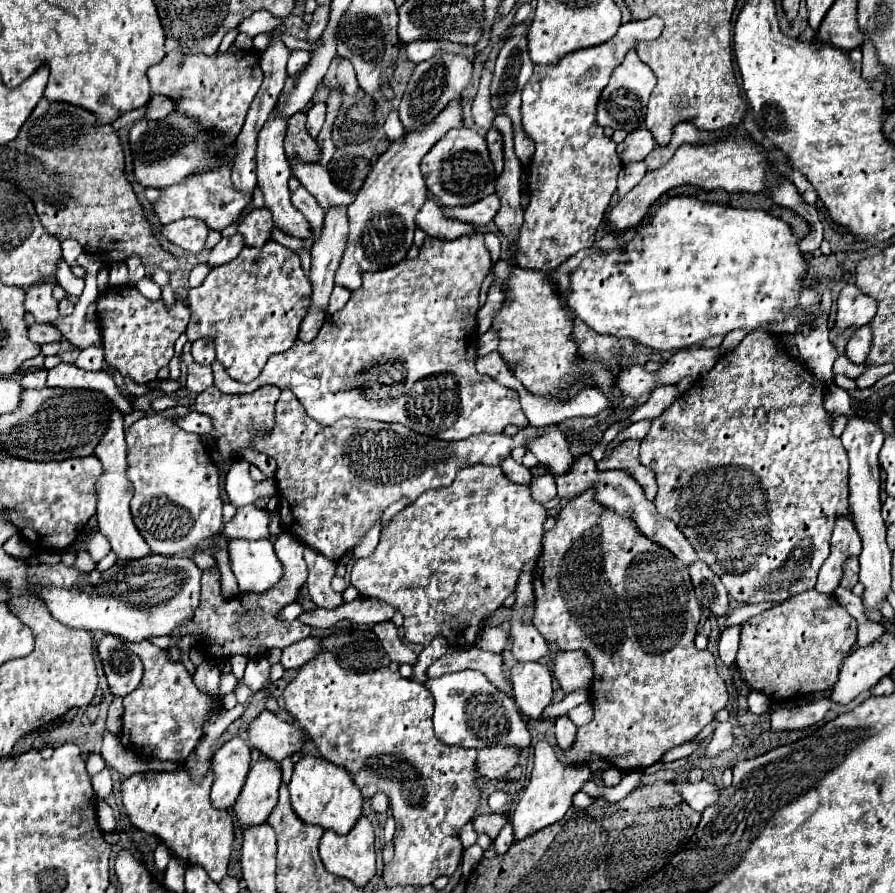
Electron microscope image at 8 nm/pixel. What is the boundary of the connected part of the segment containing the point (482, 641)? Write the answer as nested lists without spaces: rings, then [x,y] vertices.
[[[483,627],[479,631],[479,641],[477,645],[481,649],[493,651],[493,653],[501,653],[507,645],[507,631],[499,629],[499,627]]]

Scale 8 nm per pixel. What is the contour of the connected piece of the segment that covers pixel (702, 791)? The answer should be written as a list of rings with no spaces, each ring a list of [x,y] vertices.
[[[677,771],[675,777],[671,779],[671,785],[675,787],[675,791],[683,797],[683,801],[695,809],[695,811],[703,811],[709,803],[717,801],[719,795],[719,787],[709,783],[709,781],[699,781],[699,783],[687,783],[687,771]]]

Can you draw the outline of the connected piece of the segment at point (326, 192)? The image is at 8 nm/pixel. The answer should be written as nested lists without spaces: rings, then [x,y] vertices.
[[[291,157],[289,169],[291,169],[291,175],[301,181],[301,185],[317,199],[317,203],[323,209],[329,209],[333,205],[349,205],[353,201],[351,193],[335,187],[327,169],[321,167],[319,163],[309,163],[309,161],[303,161],[301,157]]]

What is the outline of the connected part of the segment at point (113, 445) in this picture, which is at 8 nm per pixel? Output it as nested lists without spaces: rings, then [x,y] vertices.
[[[113,411],[111,415],[111,423],[109,423],[109,431],[105,433],[105,439],[101,439],[101,443],[97,445],[95,457],[103,463],[105,473],[99,479],[99,491],[96,515],[98,520],[99,532],[105,535],[111,543],[111,551],[121,559],[121,561],[129,561],[129,559],[141,559],[145,555],[149,555],[149,545],[141,539],[141,533],[137,531],[131,511],[129,511],[129,501],[133,497],[133,485],[129,483],[127,475],[125,475],[125,439],[123,439],[123,415],[119,411]]]

